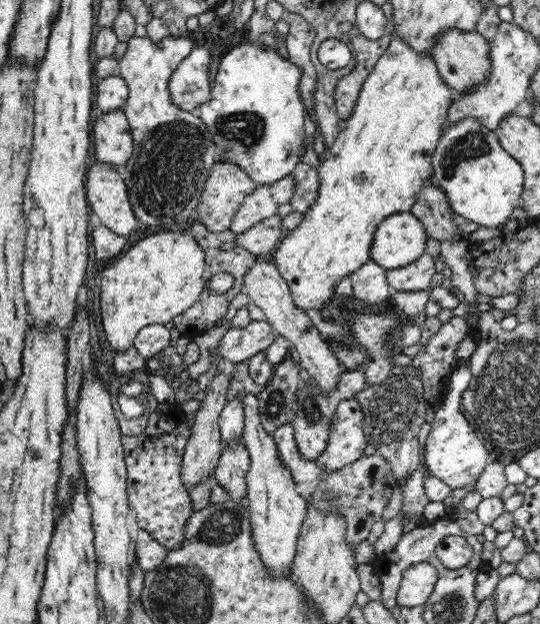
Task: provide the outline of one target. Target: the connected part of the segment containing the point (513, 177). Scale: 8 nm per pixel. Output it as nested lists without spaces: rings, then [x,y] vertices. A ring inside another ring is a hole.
[[[473,116],[462,118],[460,122],[443,130],[432,155],[431,165],[433,173],[429,182],[432,183],[432,186],[445,192],[455,214],[476,223],[476,225],[484,228],[502,229],[502,226],[511,220],[514,208],[521,206],[524,186],[524,171],[521,164],[502,148],[495,131],[486,128]]]

